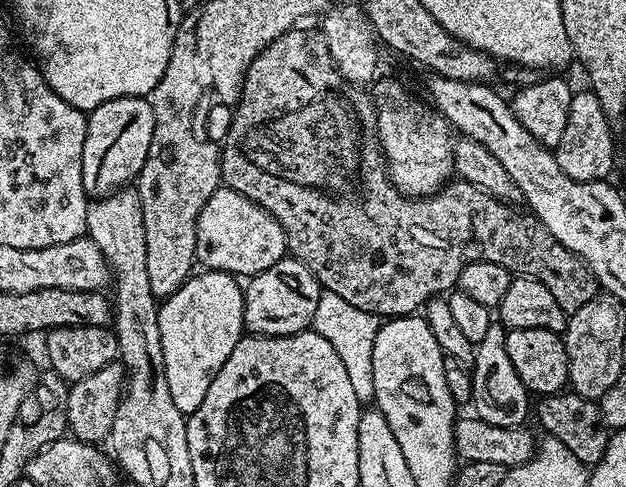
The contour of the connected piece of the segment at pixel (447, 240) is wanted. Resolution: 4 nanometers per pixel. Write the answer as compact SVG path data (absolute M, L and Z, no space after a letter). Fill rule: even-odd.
M301 28L288 29L286 33L279 35L279 39L271 42L262 53L258 53L249 65L249 70L245 73L245 82L241 85L241 96L237 98L235 108L239 110L239 115L231 115L227 121L227 131L239 131L239 133L245 131L245 123L261 121L261 173L255 171L253 167L249 167L245 161L245 185L243 185L243 183L239 183L239 179L241 179L241 169L239 169L241 165L239 163L241 161L235 161L229 167L221 167L221 180L228 188L239 191L239 195L247 195L247 199L251 199L251 195L259 193L261 201L258 206L263 207L263 211L271 214L283 227L286 250L296 261L302 261L313 272L322 290L335 291L335 295L347 299L347 303L359 307L359 311L374 313L378 319L408 317L416 314L422 306L434 300L438 295L448 294L456 286L459 275L463 271L463 267L467 267L467 263L486 261L487 263L499 263L499 267L507 267L514 275L533 277L537 281L541 281L543 287L547 287L547 291L551 291L551 295L555 295L559 307L563 307L566 315L579 311L579 307L583 307L583 303L591 303L591 299L598 296L597 280L592 271L585 266L585 262L579 260L571 251L567 251L567 247L563 247L563 243L559 243L559 239L555 239L555 235L551 235L551 231L547 231L547 227L543 227L541 220L533 216L532 213L522 211L512 205L505 205L499 199L479 191L479 187L471 187L471 183L460 179L450 180L437 193L420 199L401 193L389 178L385 156L381 152L381 141L377 138L376 107L373 105L372 96L364 88L350 85L348 81L343 79L343 75L339 75L339 71L327 51L324 33L316 28L313 28L314 30Z

